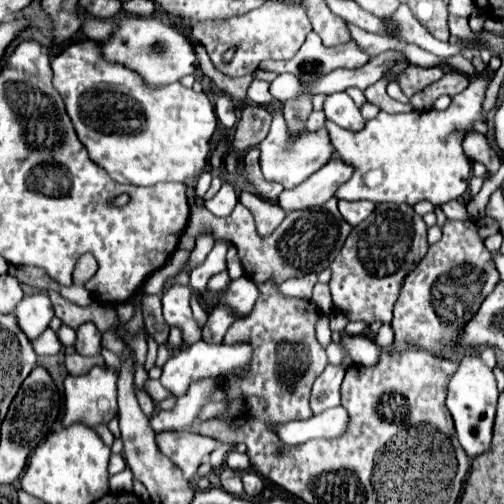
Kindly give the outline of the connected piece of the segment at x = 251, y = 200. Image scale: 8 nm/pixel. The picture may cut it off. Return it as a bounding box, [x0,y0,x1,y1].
[240,192,286,236]

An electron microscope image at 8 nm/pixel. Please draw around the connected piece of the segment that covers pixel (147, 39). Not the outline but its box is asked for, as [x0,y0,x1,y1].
[100,14,196,88]

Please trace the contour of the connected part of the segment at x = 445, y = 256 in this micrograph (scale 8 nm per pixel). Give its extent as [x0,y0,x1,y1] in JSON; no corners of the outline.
[392,220,500,356]

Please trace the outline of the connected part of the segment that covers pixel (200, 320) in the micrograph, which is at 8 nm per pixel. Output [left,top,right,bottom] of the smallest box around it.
[190,293,208,327]

